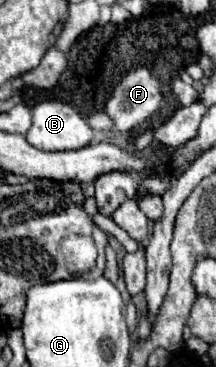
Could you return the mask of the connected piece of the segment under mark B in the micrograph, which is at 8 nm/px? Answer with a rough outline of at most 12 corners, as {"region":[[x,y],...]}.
{"region":[[68,104],[32,108],[26,140],[40,150],[80,150],[94,130]]}

